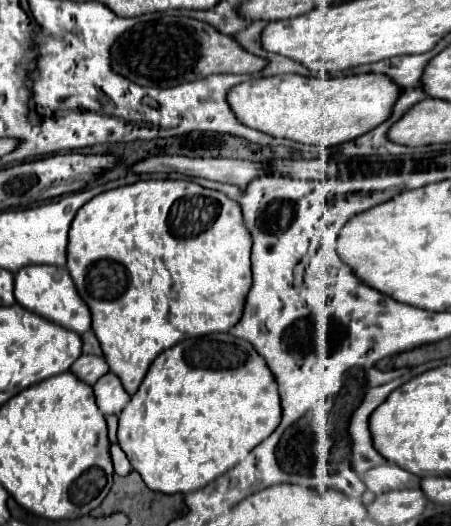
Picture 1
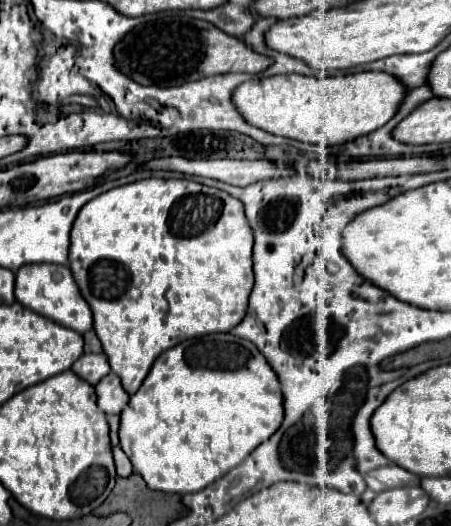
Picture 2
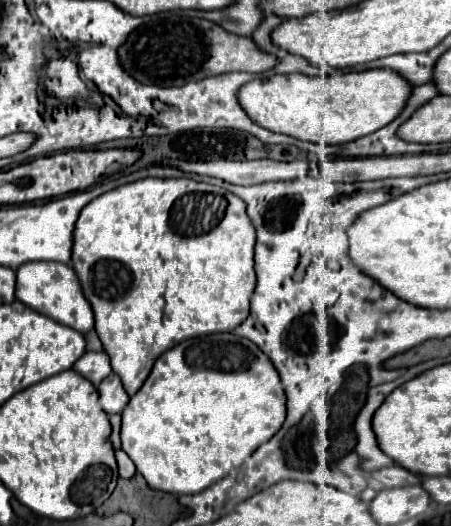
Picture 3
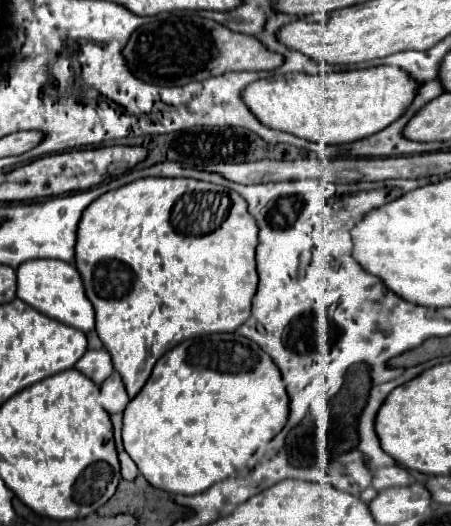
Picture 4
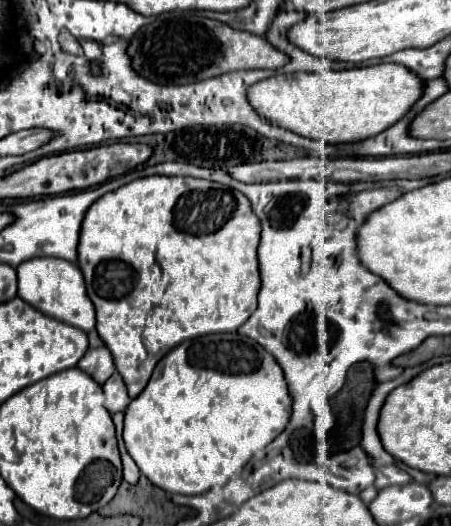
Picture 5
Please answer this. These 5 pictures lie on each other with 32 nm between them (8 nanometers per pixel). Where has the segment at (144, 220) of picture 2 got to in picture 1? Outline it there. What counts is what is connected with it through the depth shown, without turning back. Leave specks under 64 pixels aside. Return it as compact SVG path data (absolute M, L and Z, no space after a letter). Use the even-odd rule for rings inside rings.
M140 180L136 184L128 184L128 186L120 186L108 192L102 192L100 196L94 196L88 204L84 204L70 226L70 234L68 234L68 262L66 268L76 284L76 290L80 294L80 298L86 302L86 306L90 308L92 314L92 330L100 342L104 360L108 362L110 370L116 372L116 376L120 376L124 390L132 396L142 378L146 376L152 360L166 348L172 348L174 344L182 342L184 338L194 338L194 336L202 336L202 334L212 334L212 332L228 332L242 316L242 308L244 308L244 300L246 294L250 290L252 284L252 272L250 272L250 246L252 246L252 238L242 222L242 210L240 206L230 200L226 194L216 192L216 190L208 190L202 188L194 182L188 180Z

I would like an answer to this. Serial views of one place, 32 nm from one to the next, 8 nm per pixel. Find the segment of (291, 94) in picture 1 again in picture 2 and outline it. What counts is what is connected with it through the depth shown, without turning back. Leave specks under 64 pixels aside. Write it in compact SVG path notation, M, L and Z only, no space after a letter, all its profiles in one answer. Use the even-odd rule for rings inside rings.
M360 72L328 78L280 74L252 78L240 84L240 88L232 92L232 102L248 124L272 132L274 136L318 146L336 146L384 126L396 114L396 106L404 98L404 92L406 88L386 72Z

